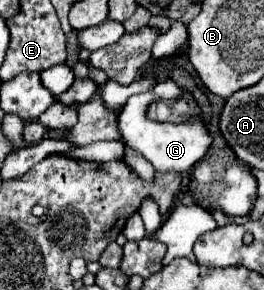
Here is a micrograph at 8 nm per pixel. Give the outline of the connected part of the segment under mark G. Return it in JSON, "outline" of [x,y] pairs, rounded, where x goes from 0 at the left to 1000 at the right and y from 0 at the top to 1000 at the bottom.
{"outline":[[[625,272],[625,279],[602,279],[572,321],[504,328],[443,403],[443,438],[451,438],[451,459],[458,459],[458,486],[489,514],[504,514],[511,528],[542,534],[587,576],[587,590],[602,590],[602,597],[640,597],[640,590],[708,597],[777,534],[784,507],[799,500],[799,466],[784,459],[761,410],[716,417],[701,431],[686,431],[686,424],[678,431],[670,424],[587,424],[587,417],[557,410],[557,397],[549,397],[557,362],[572,348],[587,348],[587,334],[663,341],[663,334],[678,334],[678,300],[663,293],[655,272]]]}

